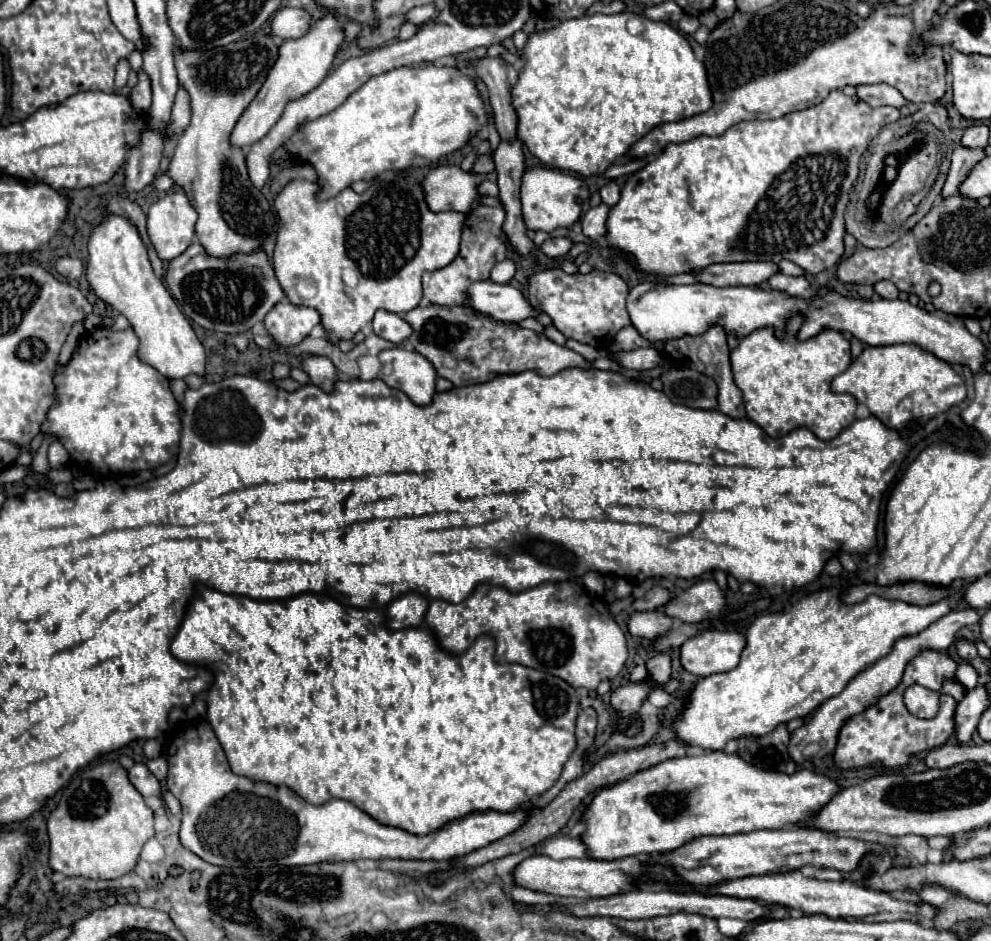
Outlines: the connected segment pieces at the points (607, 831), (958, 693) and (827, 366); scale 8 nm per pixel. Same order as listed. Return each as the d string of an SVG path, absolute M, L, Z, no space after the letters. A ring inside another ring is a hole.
M693 747L689 748L683 758L665 760L657 766L631 774L621 782L601 788L581 816L581 822L585 824L585 832L581 832L581 842L585 844L587 854L597 860L617 860L637 854L671 852L673 848L679 848L681 844L697 836L723 836L753 832L761 828L793 826L825 806L835 792L839 792L837 784L823 774L815 774L809 770L797 770L791 776L783 772L765 772L761 768L745 764L745 760L741 760L737 754L727 756L723 751Z
M947 680L945 684L943 684L943 688L941 688L945 694L949 694L949 696L953 696L957 702L965 696L965 688L961 688L961 684L957 684L957 680Z
M793 314L785 322L783 336L777 338L775 328L757 328L741 342L737 348L731 350L731 368L733 368L733 380L737 388L743 392L743 404L747 410L747 418L759 424L771 438L781 438L789 434L795 428L807 428L811 430L819 440L831 440L835 438L841 430L851 426L855 422L855 406L857 400L849 394L833 394L831 392L831 380L841 374L849 362L851 362L851 350L849 350L849 340L843 338L841 332L833 328L821 330L817 336L809 340L799 340L797 334L801 326L805 324L805 318L801 314Z

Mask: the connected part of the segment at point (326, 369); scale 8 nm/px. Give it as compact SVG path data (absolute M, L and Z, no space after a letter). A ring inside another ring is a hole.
M307 356L301 362L301 368L309 376L309 380L325 392L331 392L335 380L339 380L333 362L325 356Z

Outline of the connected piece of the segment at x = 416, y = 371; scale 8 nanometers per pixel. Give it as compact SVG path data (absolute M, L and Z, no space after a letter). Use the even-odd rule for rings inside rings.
M395 346L383 350L379 354L379 362L383 366L383 374L379 374L379 378L385 380L387 386L405 392L419 406L429 404L435 394L437 374L425 356L405 350L403 346ZM385 366L389 366L391 372L385 372Z

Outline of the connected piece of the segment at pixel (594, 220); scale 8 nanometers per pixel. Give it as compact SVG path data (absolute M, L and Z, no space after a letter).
M605 204L591 208L583 218L581 218L581 226L583 226L583 234L591 240L603 238L607 234L607 214L609 208Z

